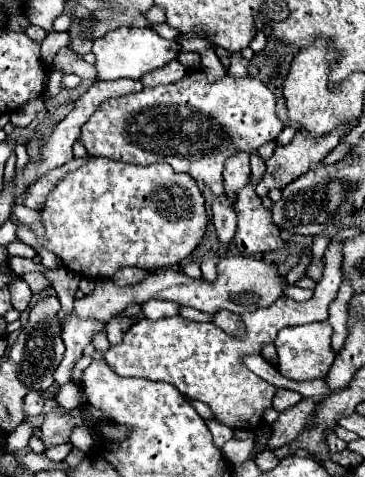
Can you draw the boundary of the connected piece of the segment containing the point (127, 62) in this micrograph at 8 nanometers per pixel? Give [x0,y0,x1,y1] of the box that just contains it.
[93,27,179,81]

